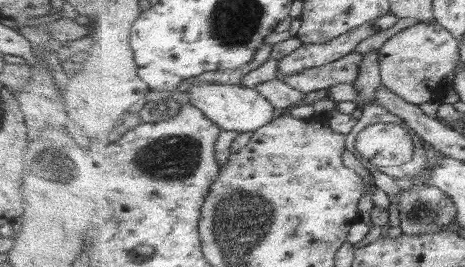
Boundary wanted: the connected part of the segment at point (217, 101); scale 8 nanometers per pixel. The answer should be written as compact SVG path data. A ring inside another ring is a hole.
M194 80L188 89L183 88L189 94L189 101L196 107L199 107L214 123L218 124L223 130L255 132L257 129L268 125L278 115L278 109L270 103L256 88L249 88L242 84L223 84L209 82L208 80Z

